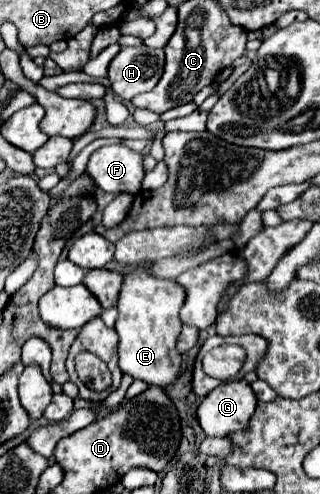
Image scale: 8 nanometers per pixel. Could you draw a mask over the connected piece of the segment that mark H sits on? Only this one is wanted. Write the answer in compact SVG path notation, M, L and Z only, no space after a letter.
M147 46L123 48L109 64L111 88L119 98L131 100L137 94L155 88L163 74L163 66L163 50L151 50Z

